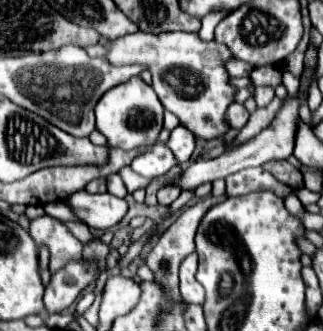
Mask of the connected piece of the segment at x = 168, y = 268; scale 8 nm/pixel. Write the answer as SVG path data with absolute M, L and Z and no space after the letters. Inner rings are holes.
M224 194L224 196L208 196L208 198L200 200L200 202L196 202L194 206L188 206L188 208L176 218L176 222L162 234L162 238L152 246L152 250L148 252L146 264L154 270L156 282L160 282L160 284L166 286L166 290L168 290L170 298L174 298L174 302L180 300L180 292L178 292L178 266L180 266L180 262L182 262L188 254L194 252L194 234L196 234L196 230L198 230L198 226L200 226L200 222L202 222L202 218L206 216L206 212L208 212L212 206L216 206L218 202L226 200L226 198L228 198L226 194Z

